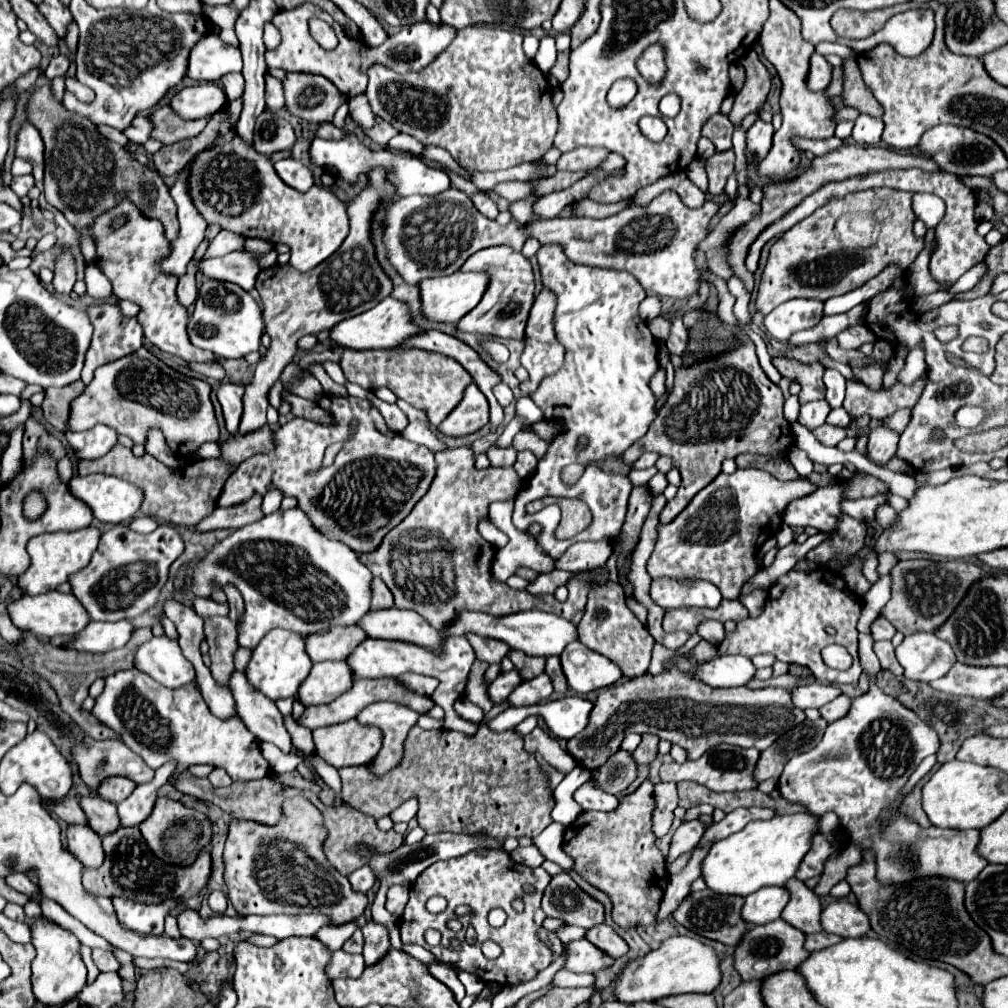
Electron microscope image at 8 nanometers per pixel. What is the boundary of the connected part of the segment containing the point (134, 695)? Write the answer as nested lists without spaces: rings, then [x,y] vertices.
[[[137,668],[119,670],[105,676],[103,694],[91,712],[105,726],[119,732],[123,742],[153,770],[169,760],[177,760],[175,772],[187,770],[191,764],[213,764],[227,770],[231,780],[257,780],[271,772],[269,762],[261,754],[261,742],[247,730],[239,716],[227,720],[213,716],[195,682],[183,688],[165,688],[145,672],[137,672]]]

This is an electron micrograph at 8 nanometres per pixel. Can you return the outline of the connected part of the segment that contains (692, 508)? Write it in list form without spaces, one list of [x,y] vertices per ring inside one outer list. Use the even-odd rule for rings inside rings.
[[[745,468],[733,474],[721,472],[709,486],[693,496],[675,520],[657,526],[657,542],[647,562],[649,576],[653,580],[707,580],[721,590],[723,598],[735,600],[739,596],[739,586],[755,574],[753,552],[739,550],[739,545],[756,536],[772,538],[781,526],[787,504],[815,490],[817,486],[809,480],[781,482],[759,468]],[[707,518],[709,526],[703,526]]]

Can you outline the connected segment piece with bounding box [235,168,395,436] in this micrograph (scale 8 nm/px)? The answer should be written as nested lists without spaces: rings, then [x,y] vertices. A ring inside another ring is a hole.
[[[375,168],[375,172],[367,176],[365,188],[347,204],[347,216],[351,226],[347,238],[327,260],[323,260],[323,264],[319,264],[315,270],[309,272],[299,272],[291,264],[285,266],[277,264],[259,274],[255,288],[265,304],[263,320],[265,320],[265,332],[271,338],[271,346],[257,364],[253,380],[245,388],[243,396],[245,410],[235,436],[255,432],[265,424],[265,414],[269,406],[267,400],[269,388],[279,380],[283,368],[289,362],[293,362],[297,352],[297,340],[301,336],[313,332],[319,334],[321,330],[331,330],[341,320],[367,312],[371,306],[379,304],[393,292],[393,282],[379,266],[375,258],[375,246],[371,242],[373,214],[383,202],[391,200],[393,196],[395,196],[395,186],[387,180],[387,172],[383,172],[383,168]]]

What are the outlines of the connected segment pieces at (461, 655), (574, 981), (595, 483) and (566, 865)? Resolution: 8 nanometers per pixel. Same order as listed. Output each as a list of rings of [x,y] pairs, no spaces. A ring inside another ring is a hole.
[[[447,636],[443,640],[443,656],[435,656],[435,652],[431,652],[429,648],[419,648],[417,644],[407,644],[407,642],[399,642],[399,640],[375,640],[375,638],[367,638],[347,658],[347,664],[351,666],[355,678],[395,678],[395,676],[405,674],[405,672],[415,672],[415,674],[437,678],[439,686],[431,694],[431,698],[445,710],[443,728],[445,730],[463,732],[465,736],[473,736],[477,732],[477,724],[463,720],[453,710],[453,702],[463,696],[467,674],[471,670],[473,660],[475,660],[475,652],[473,652],[471,644],[463,636],[459,636],[459,638],[457,636]]]
[[[559,970],[557,976],[553,978],[553,984],[565,986],[565,988],[575,988],[575,986],[595,986],[595,976],[593,974],[575,974],[571,970]]]
[[[559,244],[541,246],[537,250],[537,260],[543,284],[557,296],[555,332],[567,348],[567,354],[563,368],[557,374],[547,376],[537,392],[529,396],[545,412],[547,420],[565,420],[567,432],[553,438],[545,458],[539,460],[535,474],[529,478],[529,484],[515,496],[513,524],[519,530],[527,530],[531,522],[539,522],[537,516],[527,514],[525,510],[535,498],[583,498],[593,514],[593,522],[587,530],[573,540],[557,540],[555,528],[545,528],[539,536],[545,552],[557,560],[577,540],[615,540],[623,526],[627,496],[633,486],[627,476],[605,474],[595,462],[603,460],[607,454],[621,456],[623,450],[639,440],[655,420],[657,398],[649,388],[649,380],[659,370],[659,348],[651,332],[639,330],[641,320],[637,308],[647,294],[635,276],[621,270],[575,264],[565,256],[563,246]],[[581,436],[587,438],[585,448],[579,448]],[[575,462],[583,464],[585,472],[575,484],[565,484],[561,480],[561,470]]]
[[[553,822],[553,824],[549,824],[543,832],[532,840],[534,845],[539,848],[551,862],[559,864],[565,872],[571,872],[571,870],[573,870],[573,862],[571,862],[571,858],[563,852],[563,848],[561,848],[563,830],[565,830],[565,826]]]

